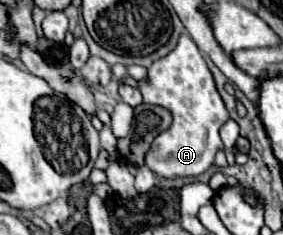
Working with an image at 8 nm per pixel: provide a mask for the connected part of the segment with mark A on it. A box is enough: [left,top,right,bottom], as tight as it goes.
[136,34,230,178]

